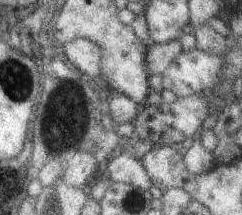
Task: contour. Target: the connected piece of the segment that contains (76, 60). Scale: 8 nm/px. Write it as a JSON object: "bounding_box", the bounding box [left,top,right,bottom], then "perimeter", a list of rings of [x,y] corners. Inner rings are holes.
{"bounding_box":[56,38,100,80],"perimeter":[[[76,38],[66,42],[61,46],[56,46],[58,50],[63,50],[66,59],[74,65],[75,69],[82,71],[83,74],[86,74],[90,80],[97,80],[99,75],[99,61],[100,61],[100,50],[99,47],[90,40],[86,38]]]}

